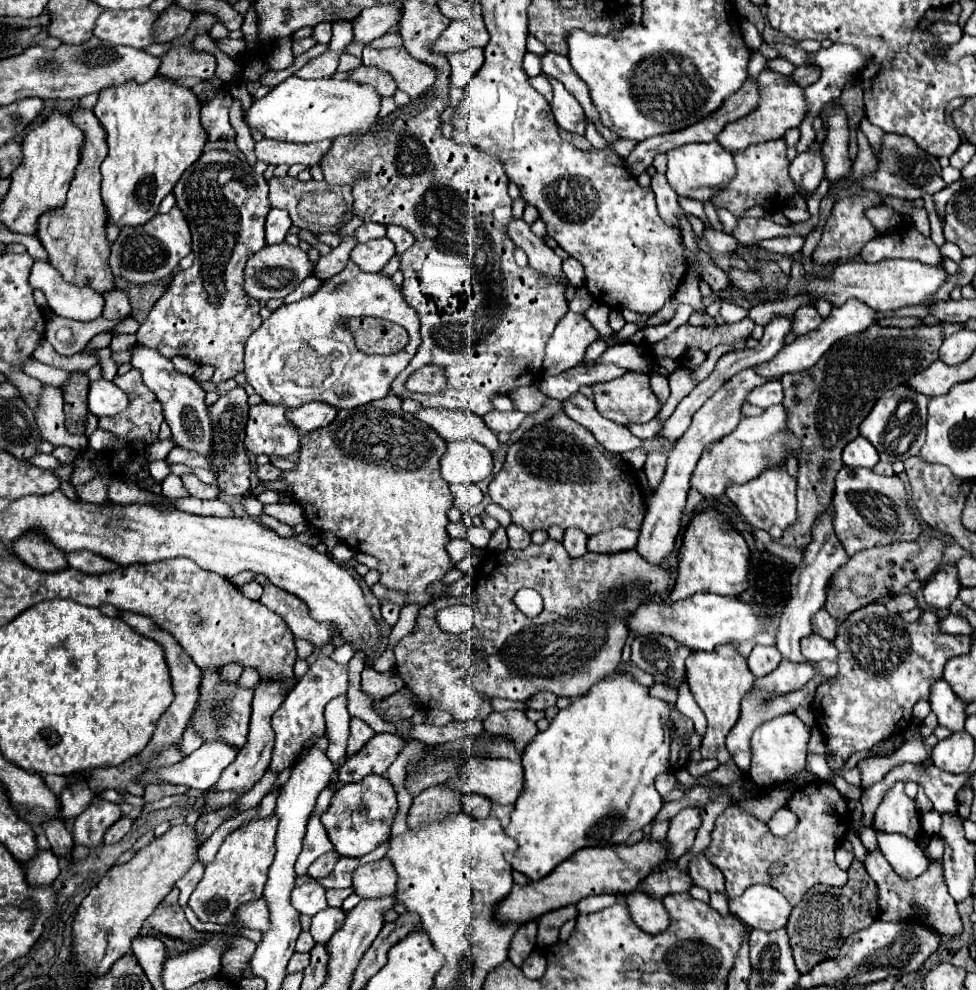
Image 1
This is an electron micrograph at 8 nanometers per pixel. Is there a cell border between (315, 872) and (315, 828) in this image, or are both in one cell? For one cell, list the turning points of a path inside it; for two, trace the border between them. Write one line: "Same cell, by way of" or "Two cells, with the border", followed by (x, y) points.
Two cells, with the border (308, 873), (308, 868), (314, 863), (316, 858), (334, 850)

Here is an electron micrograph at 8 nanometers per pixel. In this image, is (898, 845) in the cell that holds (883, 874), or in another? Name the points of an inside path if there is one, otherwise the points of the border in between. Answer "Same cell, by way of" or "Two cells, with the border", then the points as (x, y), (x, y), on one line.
Two cells, with the border (879, 848), (893, 870), (907, 879), (921, 876), (929, 868), (931, 861)

